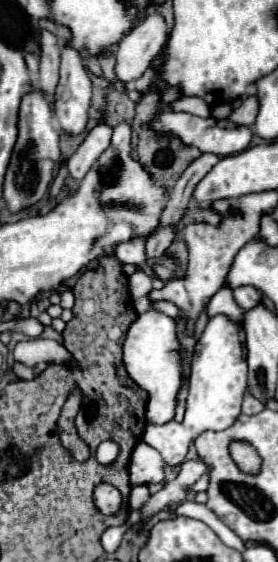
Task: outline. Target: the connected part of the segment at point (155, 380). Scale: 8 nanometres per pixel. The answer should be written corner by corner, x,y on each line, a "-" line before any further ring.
148,310
140,314
128,328
128,336
124,340
124,366
130,378
148,392
148,422
164,424
174,418
176,408
176,392
180,388
180,356
176,356
176,348
180,346
176,334
176,322
156,310

